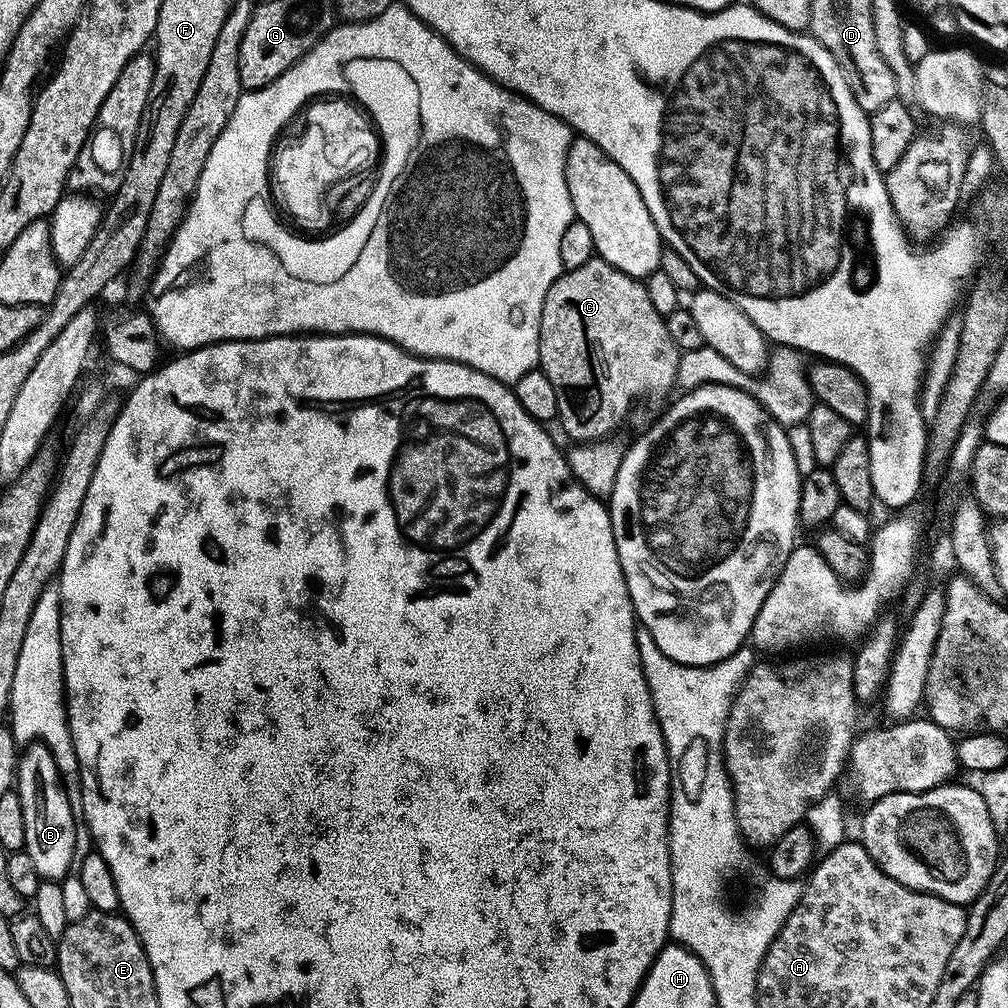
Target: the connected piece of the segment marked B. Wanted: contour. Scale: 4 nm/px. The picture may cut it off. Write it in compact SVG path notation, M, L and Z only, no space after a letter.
M37 742L27 745L19 753L14 791L18 793L22 802L22 818L26 818L24 851L28 852L30 859L34 861L34 870L38 870L41 881L63 880L73 871L74 861L78 856L78 851L76 852L78 816L74 811L74 805L68 800L64 781L60 778L58 766L47 746Z

